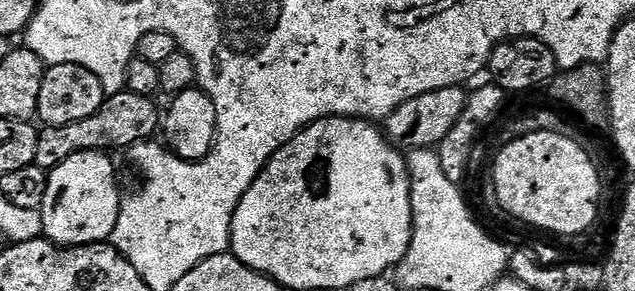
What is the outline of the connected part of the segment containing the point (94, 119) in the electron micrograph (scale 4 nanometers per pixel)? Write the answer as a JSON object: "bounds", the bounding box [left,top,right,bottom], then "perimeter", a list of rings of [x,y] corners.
{"bounds":[37,90,159,170],"perimeter":[[[128,90],[114,92],[91,118],[83,118],[79,122],[71,122],[58,128],[42,127],[37,151],[37,167],[46,170],[54,168],[59,166],[59,162],[71,158],[71,154],[80,152],[100,152],[114,150],[113,148],[129,150],[134,144],[156,137],[156,132],[157,135],[159,132],[159,112],[157,116],[157,108],[153,102],[148,96]]]}

